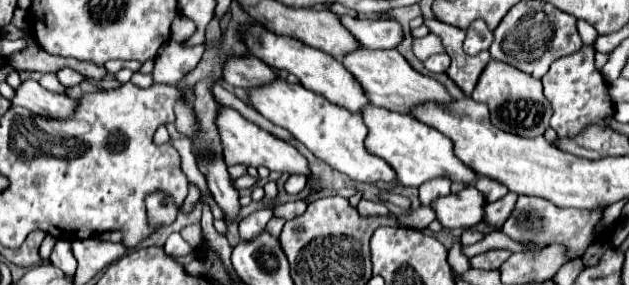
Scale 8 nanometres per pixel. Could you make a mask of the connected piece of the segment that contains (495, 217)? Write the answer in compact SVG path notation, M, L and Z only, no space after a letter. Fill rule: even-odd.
M507 193L503 199L499 199L499 201L495 201L495 203L487 203L483 223L501 229L501 225L503 225L505 219L509 217L511 209L515 207L515 201L517 201L517 197L515 197L513 193Z

